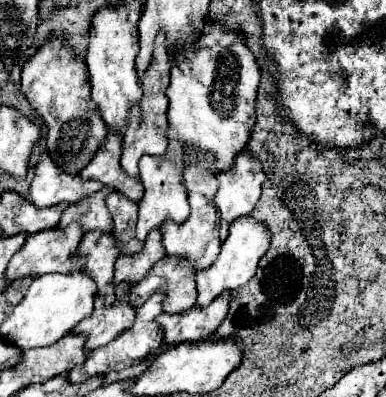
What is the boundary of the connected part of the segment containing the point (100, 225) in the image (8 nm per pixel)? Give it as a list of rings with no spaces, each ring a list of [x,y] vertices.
[[[104,187],[102,191],[94,193],[92,197],[82,199],[78,205],[70,205],[58,223],[58,227],[68,227],[70,223],[78,223],[84,233],[90,231],[102,231],[102,233],[112,233],[112,217],[104,205],[106,195],[110,193],[110,187]]]

